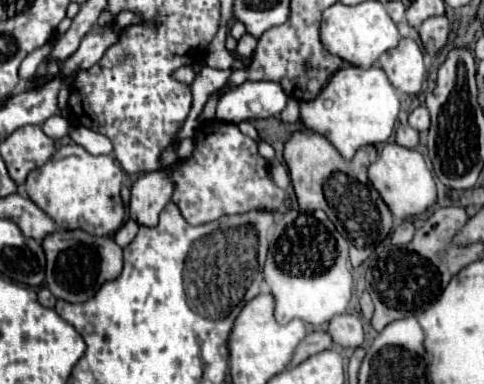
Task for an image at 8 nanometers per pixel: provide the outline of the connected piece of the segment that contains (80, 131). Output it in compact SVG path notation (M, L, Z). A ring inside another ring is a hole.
M72 127L70 137L74 143L82 145L90 155L110 155L112 153L110 139L88 127Z

